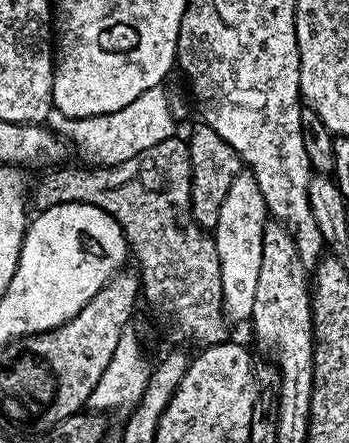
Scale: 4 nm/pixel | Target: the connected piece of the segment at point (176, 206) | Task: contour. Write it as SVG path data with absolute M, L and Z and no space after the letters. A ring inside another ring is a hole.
M176 135L169 139L161 139L161 143L157 143L154 147L149 147L145 151L141 151L141 155L133 155L133 159L125 159L125 163L120 165L108 165L106 167L83 167L87 169L59 169L56 173L47 173L35 185L35 190L30 190L29 201L36 206L36 210L42 211L49 207L57 207L65 203L81 203L82 205L96 205L101 207L101 211L105 211L110 215L116 223L121 227L121 231L125 235L130 252L133 254L133 261L136 261L137 272L139 274L139 284L141 286L141 297L145 302L147 300L147 309L151 312L151 317L155 320L155 325L168 337L171 341L196 341L199 347L208 345L222 345L228 340L228 326L225 324L225 314L223 312L223 292L221 291L221 263L217 259L217 251L215 250L214 236L208 230L195 222L195 217L191 213L191 160L189 159L189 151L187 150L186 140L182 136Z

